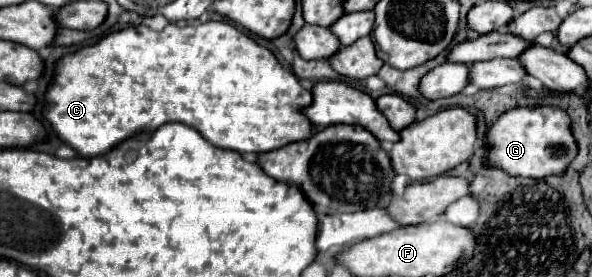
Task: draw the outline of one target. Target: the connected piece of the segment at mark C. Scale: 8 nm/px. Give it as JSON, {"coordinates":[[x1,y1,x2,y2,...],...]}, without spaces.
{"coordinates":[[223,20,197,26,167,24,163,30,139,24,113,32,91,48,67,54,55,68,55,80,45,100,47,106,43,114,51,128,81,156,107,154,121,142,149,136,167,122,187,124,213,146,241,154,271,152,313,134,313,124,301,114,301,110,313,102,311,92,299,84,293,72,279,64,269,48,257,44,249,34]]}

